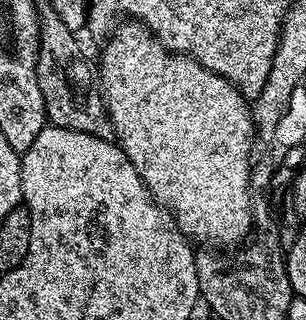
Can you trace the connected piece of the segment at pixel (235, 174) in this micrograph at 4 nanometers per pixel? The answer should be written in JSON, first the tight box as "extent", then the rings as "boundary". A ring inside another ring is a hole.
{"extent":[99,21,257,249],"boundary":[[[135,21],[121,22],[107,36],[106,42],[108,44],[100,51],[101,93],[99,92],[99,94],[102,96],[104,110],[108,113],[108,119],[112,122],[112,133],[115,142],[126,153],[126,157],[132,162],[134,169],[138,169],[138,177],[142,177],[142,181],[148,186],[148,191],[153,200],[168,212],[169,216],[174,220],[174,226],[193,244],[207,245],[212,249],[232,249],[237,245],[243,244],[254,229],[254,206],[252,207],[251,195],[253,192],[250,190],[250,182],[254,166],[252,135],[254,139],[257,130],[256,124],[252,121],[252,108],[249,100],[245,99],[238,88],[230,81],[226,81],[218,73],[206,69],[197,59],[192,59],[189,55],[181,55],[179,51],[170,51],[167,47],[163,47],[143,23]],[[224,139],[240,139],[240,143],[224,143]]]}

